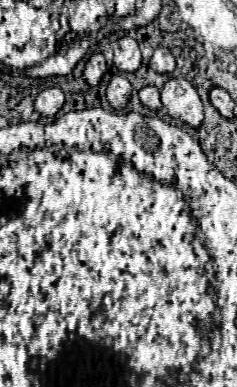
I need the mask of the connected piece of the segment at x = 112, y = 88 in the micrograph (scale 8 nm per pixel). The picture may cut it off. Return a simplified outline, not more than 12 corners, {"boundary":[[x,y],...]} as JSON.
{"boundary":[[114,75],[106,97],[114,109],[124,109],[132,85],[124,75]]}

